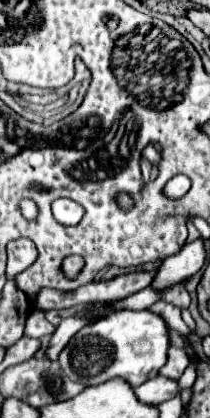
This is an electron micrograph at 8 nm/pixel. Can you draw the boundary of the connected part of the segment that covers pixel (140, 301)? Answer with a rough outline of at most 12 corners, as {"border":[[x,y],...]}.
{"border":[[144,288],[114,306],[146,310],[160,300],[160,292]]}

